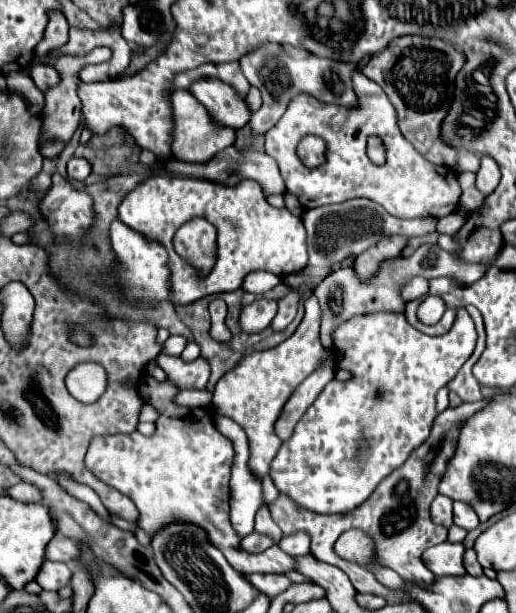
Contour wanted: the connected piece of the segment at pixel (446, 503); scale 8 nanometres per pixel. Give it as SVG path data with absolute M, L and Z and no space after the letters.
M436 495L436 499L432 501L432 521L444 527L452 525L452 501L448 497Z

